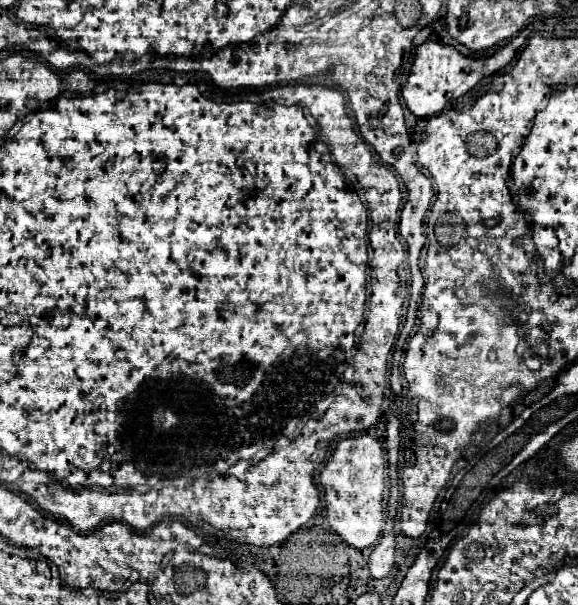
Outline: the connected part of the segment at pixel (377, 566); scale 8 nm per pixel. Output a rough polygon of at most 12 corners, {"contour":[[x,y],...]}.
{"contour":[[390,526],[370,554],[372,578],[394,566],[396,534]]}

